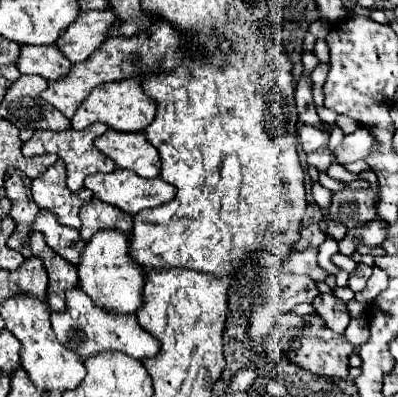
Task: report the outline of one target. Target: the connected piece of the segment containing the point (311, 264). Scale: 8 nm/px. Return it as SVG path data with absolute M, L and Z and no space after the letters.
M317 249L307 251L291 251L291 255L281 263L281 271L289 271L295 275L309 275L313 281L325 281L327 271L317 263Z

